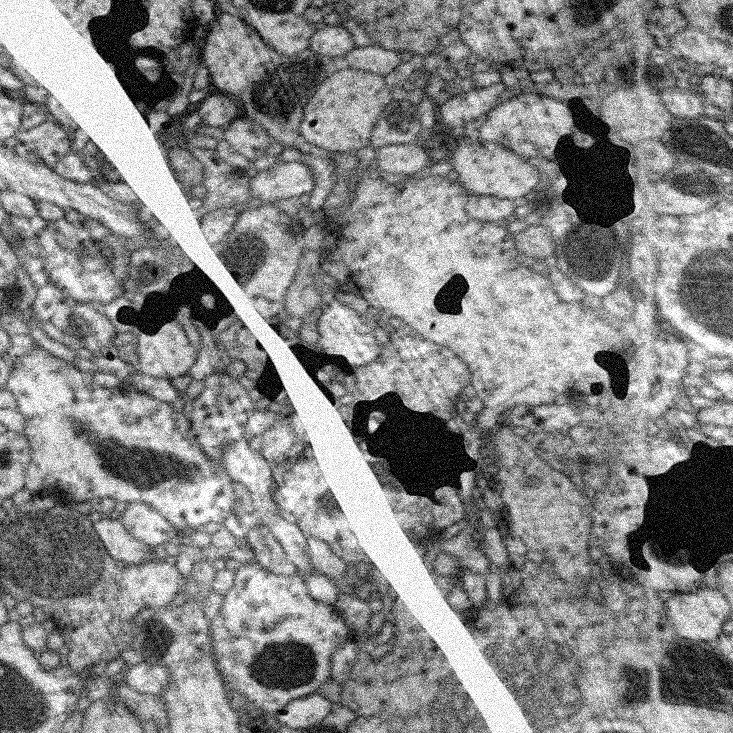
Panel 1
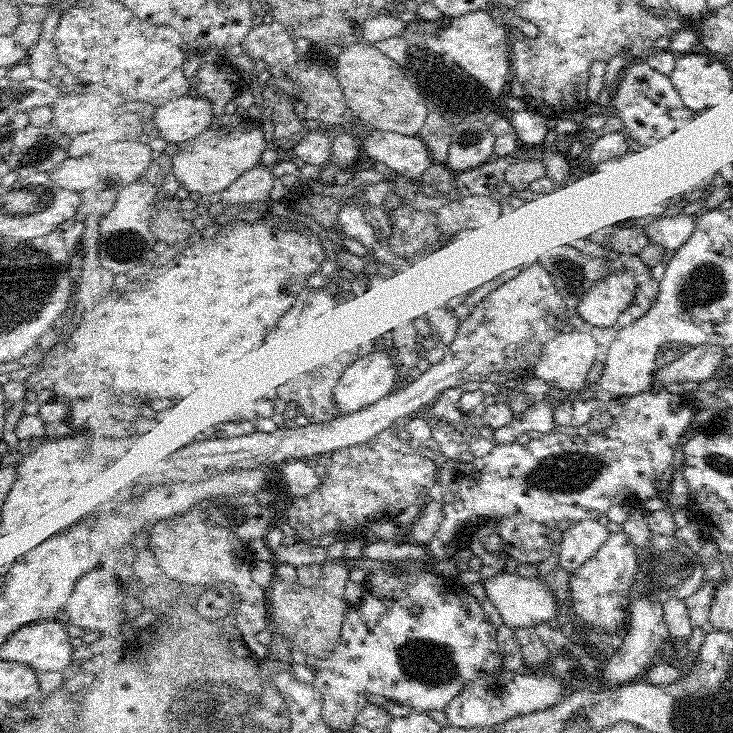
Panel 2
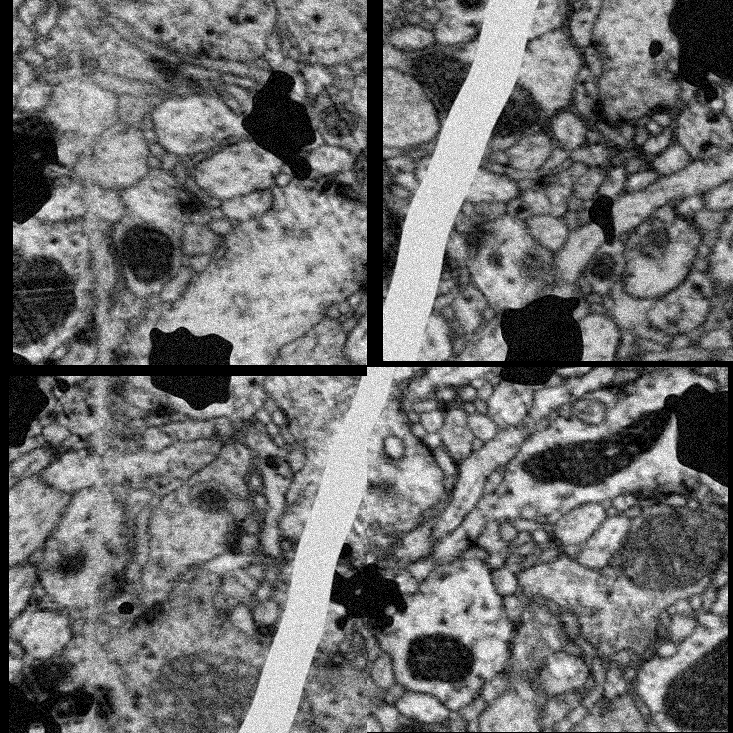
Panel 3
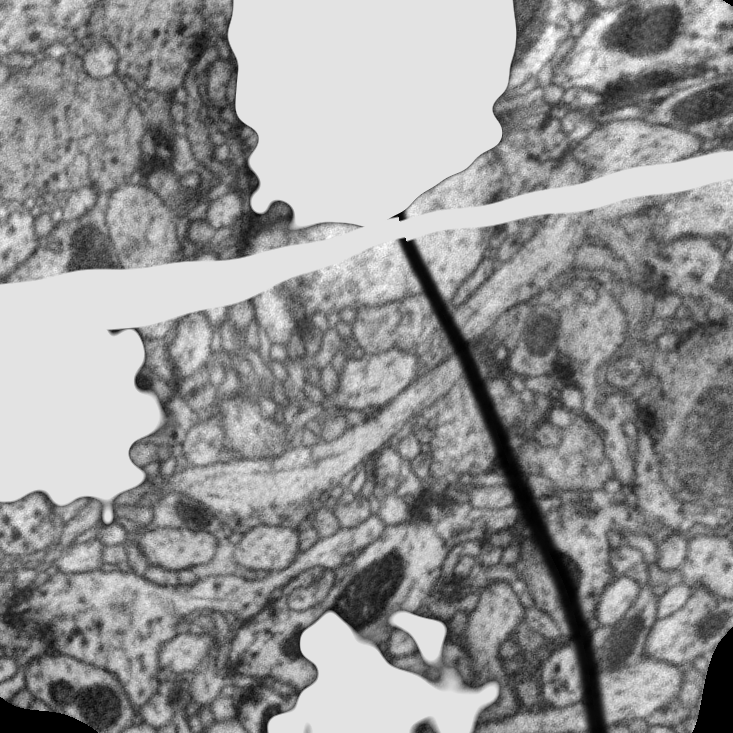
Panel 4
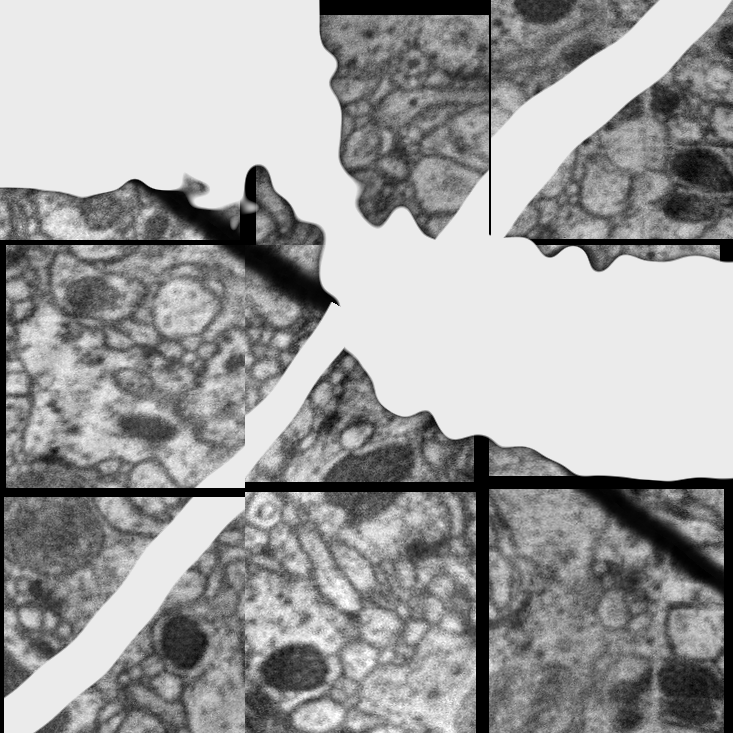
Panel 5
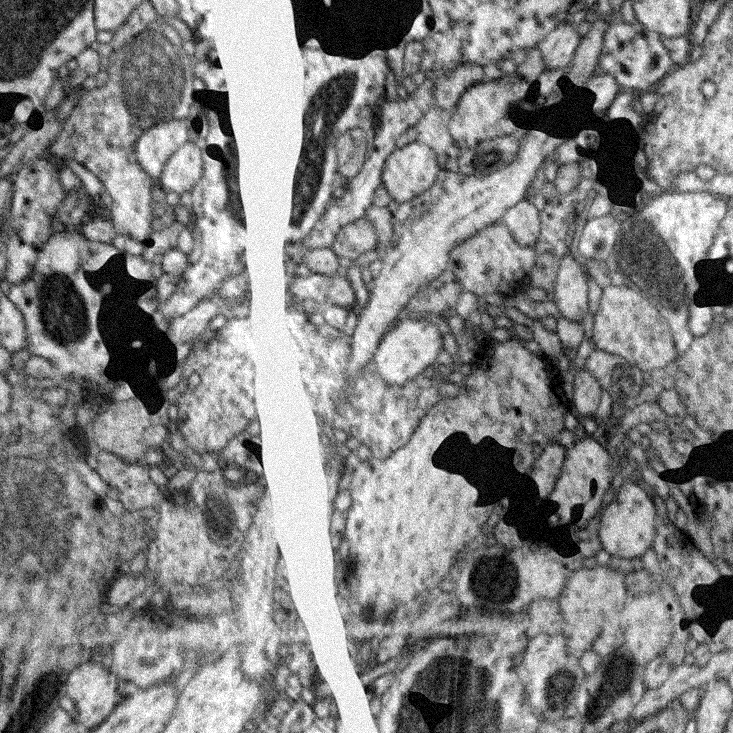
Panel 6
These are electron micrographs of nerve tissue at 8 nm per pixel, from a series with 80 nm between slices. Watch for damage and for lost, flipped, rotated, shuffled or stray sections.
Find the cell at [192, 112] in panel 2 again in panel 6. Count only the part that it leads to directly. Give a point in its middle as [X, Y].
[627, 527]

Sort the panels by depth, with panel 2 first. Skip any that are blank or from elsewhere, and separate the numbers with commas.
2, 4, 6, 3, 1, 5

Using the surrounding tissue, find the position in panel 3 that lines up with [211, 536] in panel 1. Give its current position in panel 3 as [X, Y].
[519, 531]

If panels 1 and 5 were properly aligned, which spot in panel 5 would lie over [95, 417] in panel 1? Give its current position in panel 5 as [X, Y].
[105, 379]

